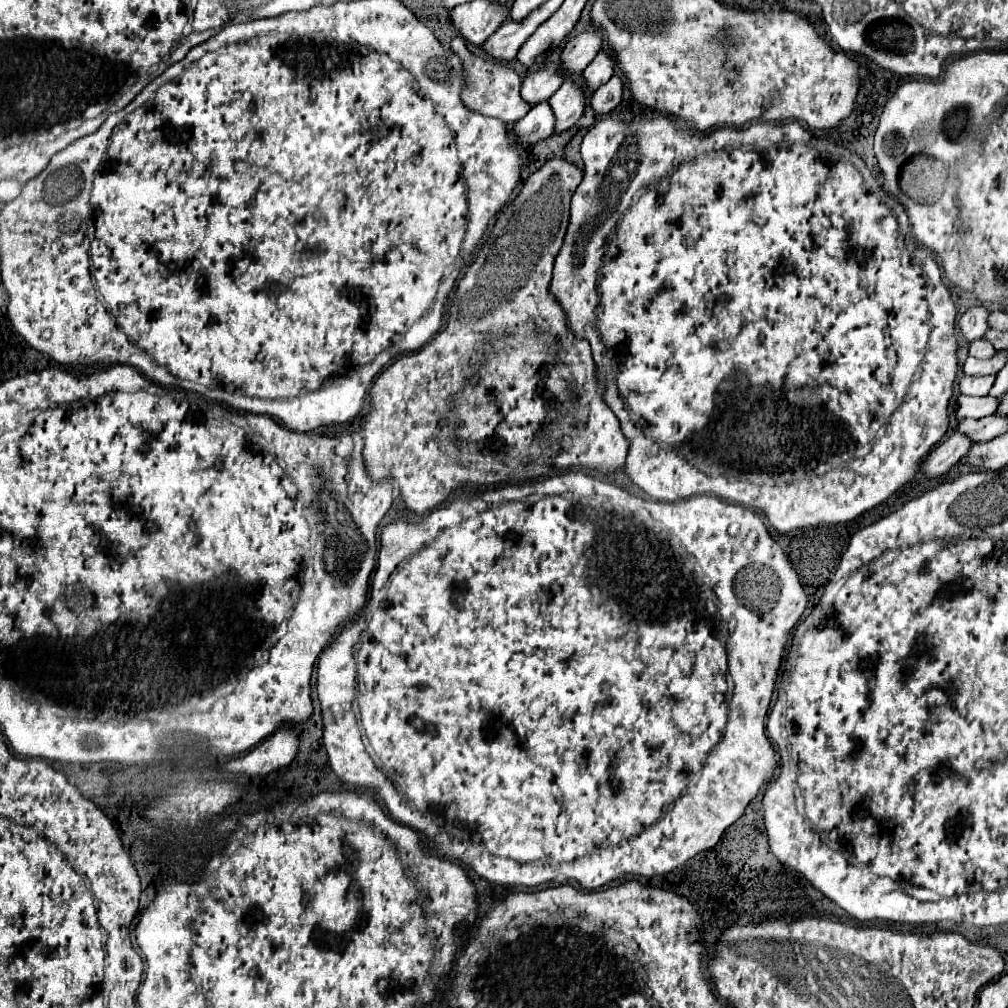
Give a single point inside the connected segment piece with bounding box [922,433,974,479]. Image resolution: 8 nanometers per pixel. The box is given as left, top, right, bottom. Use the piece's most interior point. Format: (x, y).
(937, 462)

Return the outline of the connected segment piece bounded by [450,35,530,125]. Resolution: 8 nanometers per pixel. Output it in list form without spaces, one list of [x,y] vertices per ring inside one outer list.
[[[456,35],[452,39],[450,47],[462,59],[464,85],[462,85],[460,97],[462,97],[462,103],[470,111],[476,111],[476,113],[488,115],[488,117],[496,117],[508,125],[516,123],[518,119],[522,119],[526,115],[526,111],[530,111],[530,105],[526,105],[524,99],[520,97],[520,77],[508,65],[492,61],[492,59],[482,59],[472,53],[464,53],[464,39],[460,35]]]

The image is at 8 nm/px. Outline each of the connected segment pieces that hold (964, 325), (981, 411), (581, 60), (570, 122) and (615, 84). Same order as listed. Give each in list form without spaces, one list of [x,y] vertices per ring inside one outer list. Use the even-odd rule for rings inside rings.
[[[972,307],[968,309],[960,321],[958,321],[958,327],[960,327],[960,333],[966,341],[974,341],[974,339],[980,339],[988,327],[986,327],[986,319],[988,319],[988,311],[984,307]]]
[[[960,395],[958,397],[958,407],[956,407],[956,417],[958,419],[966,419],[966,417],[972,417],[972,419],[982,419],[982,417],[988,417],[996,411],[998,407],[998,399],[986,395],[986,397],[966,397],[966,395]]]
[[[594,29],[570,39],[560,53],[564,73],[580,75],[588,67],[588,63],[598,55],[600,47],[602,47],[602,33]]]
[[[564,81],[562,87],[550,97],[550,107],[554,113],[554,133],[564,133],[576,125],[584,111],[582,89],[574,81]]]
[[[612,77],[608,83],[598,87],[598,91],[592,95],[590,107],[598,115],[608,115],[612,109],[616,109],[616,105],[620,103],[620,97],[622,97],[622,79]]]

